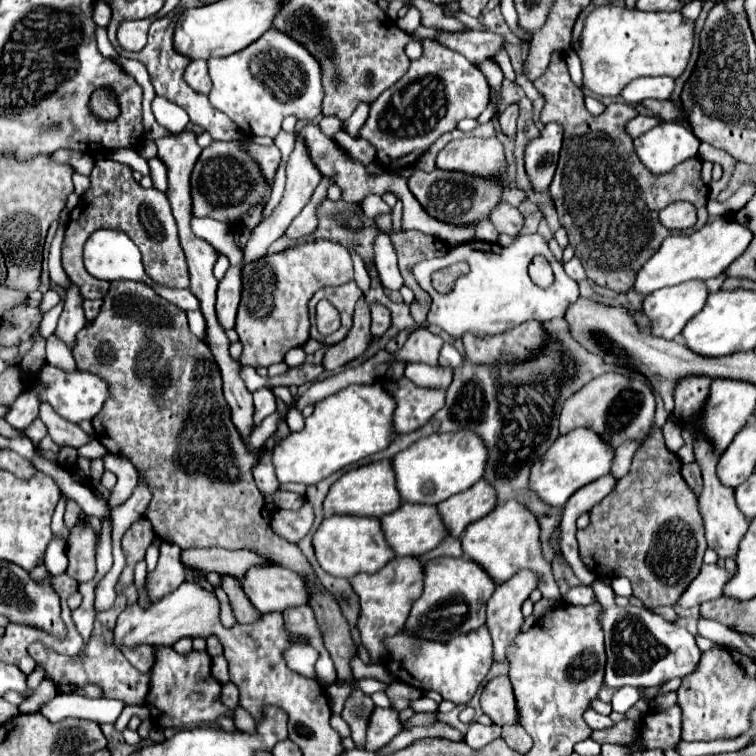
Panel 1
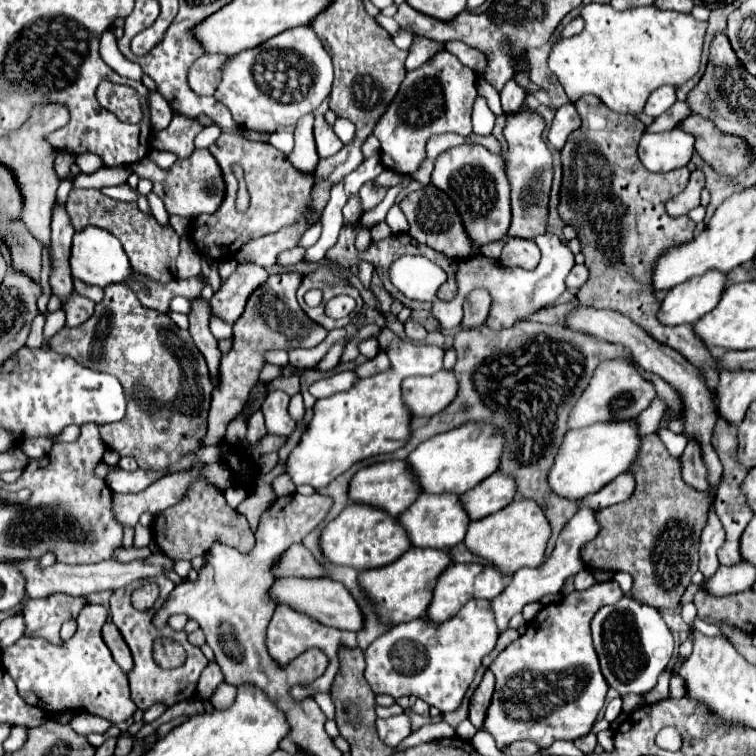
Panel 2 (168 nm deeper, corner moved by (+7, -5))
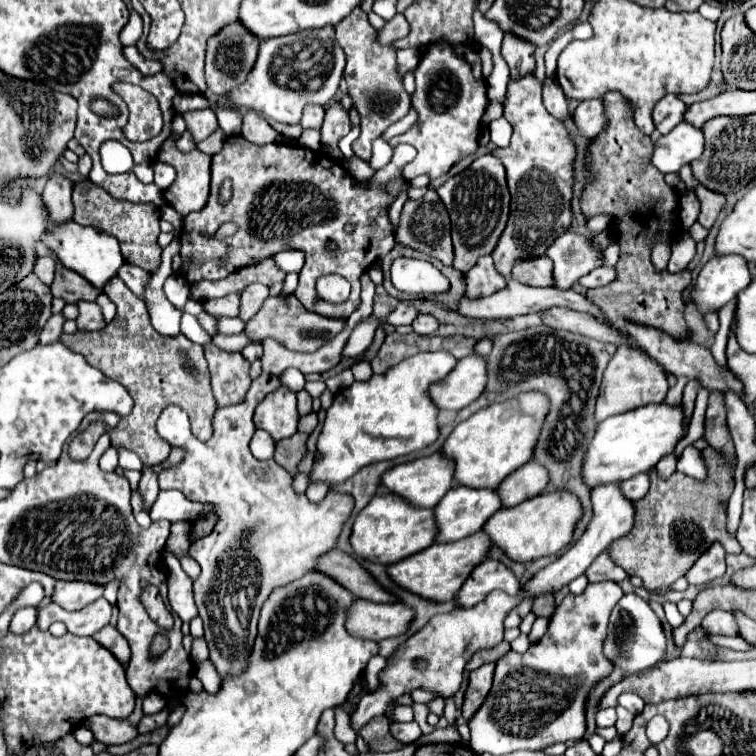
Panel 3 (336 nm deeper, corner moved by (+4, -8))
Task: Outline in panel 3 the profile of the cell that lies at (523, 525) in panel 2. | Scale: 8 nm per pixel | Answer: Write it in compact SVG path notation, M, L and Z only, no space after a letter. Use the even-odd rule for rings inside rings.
M543 492L535 498L529 498L513 508L501 508L495 512L483 530L491 536L491 540L505 550L509 558L515 562L531 562L549 554L557 554L565 548L575 532L575 524L581 520L583 508L579 498L573 492Z

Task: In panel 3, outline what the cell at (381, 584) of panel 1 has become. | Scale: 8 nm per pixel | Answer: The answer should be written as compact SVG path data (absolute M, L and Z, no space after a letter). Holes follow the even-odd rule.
M481 530L475 532L475 536L469 536L467 540L455 540L451 544L433 544L419 554L413 554L397 564L391 564L389 574L399 586L411 590L413 594L419 594L435 602L447 602L457 596L459 588L469 578L473 568L487 558L491 546L493 546L491 538Z

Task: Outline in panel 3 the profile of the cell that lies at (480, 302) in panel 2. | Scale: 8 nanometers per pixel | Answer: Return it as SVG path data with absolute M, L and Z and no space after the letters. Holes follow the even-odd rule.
M491 256L479 258L477 264L465 274L465 280L467 280L467 292L465 294L469 298L489 296L507 284L507 280L495 270Z

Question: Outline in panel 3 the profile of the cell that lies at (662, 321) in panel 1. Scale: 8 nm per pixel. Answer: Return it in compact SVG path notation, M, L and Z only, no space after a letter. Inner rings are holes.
M715 256L703 266L697 278L693 304L701 314L717 312L743 288L747 288L749 282L749 264L743 256Z

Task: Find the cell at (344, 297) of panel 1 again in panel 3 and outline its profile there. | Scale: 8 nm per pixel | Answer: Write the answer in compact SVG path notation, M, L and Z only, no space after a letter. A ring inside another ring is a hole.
M229 136L225 140L221 152L217 152L213 156L211 192L209 192L209 200L207 200L205 208L199 212L191 212L183 218L181 252L179 252L181 254L181 278L187 284L195 284L199 280L221 280L235 270L247 268L247 266L257 264L269 256L275 256L275 252L279 252L279 244L283 244L283 248L295 248L305 254L305 266L299 272L299 286L295 290L295 298L307 310L317 312L321 316L347 318L359 304L359 292L361 292L359 278L361 278L361 274L381 254L391 252L391 248L395 244L393 226L391 226L391 218L389 218L389 210L391 210L391 204L395 202L395 196L389 194L385 188L389 182L401 178L403 166L409 164L413 158L415 158L415 148L411 148L409 144L399 144L393 148L393 156L387 166L383 166L379 172L375 172L369 180L359 182L347 174L347 170L341 162L329 158L323 152L313 152L303 146L289 146L283 142L259 146L259 144L247 142L243 136ZM225 178L231 178L231 182L233 182L233 198L229 204L219 206L217 204L217 190ZM223 222L235 222L237 232L225 240L219 240L219 238L215 238L215 232L219 230L219 226ZM349 222L355 226L353 234L345 234L345 230L343 230L345 224L349 224ZM201 232L211 234L211 238L203 238ZM329 240L337 242L337 246L339 246L337 256L327 254L325 244ZM323 274L339 274L351 282L351 296L347 302L329 304L329 302L315 298L315 282ZM309 278L311 278L311 290L309 290Z

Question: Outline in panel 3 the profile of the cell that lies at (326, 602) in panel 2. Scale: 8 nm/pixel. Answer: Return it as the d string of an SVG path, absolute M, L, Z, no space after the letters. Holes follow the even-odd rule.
M357 600L351 606L347 630L357 638L379 642L405 634L413 618L415 610L405 604L375 604L369 600Z

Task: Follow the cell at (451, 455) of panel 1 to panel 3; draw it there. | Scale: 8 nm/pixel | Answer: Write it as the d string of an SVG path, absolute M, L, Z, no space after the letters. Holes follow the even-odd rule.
M523 392L517 398L491 404L455 426L441 452L455 460L455 484L469 488L495 488L513 470L531 460L535 440L549 412L549 400L541 392Z

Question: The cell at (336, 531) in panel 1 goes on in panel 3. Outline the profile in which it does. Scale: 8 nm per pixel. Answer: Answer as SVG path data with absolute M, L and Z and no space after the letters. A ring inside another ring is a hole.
M377 494L355 518L351 534L355 556L379 564L395 564L411 554L417 554L419 550L425 550L431 544L435 544L433 508L417 508L397 494Z

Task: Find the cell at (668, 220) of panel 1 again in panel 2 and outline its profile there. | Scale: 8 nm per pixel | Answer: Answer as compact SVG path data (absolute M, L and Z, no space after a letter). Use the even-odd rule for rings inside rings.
M698 169L690 175L690 181L686 185L686 189L680 195L670 199L665 204L666 211L671 217L679 217L687 215L690 209L700 205L700 191L704 187L704 173Z

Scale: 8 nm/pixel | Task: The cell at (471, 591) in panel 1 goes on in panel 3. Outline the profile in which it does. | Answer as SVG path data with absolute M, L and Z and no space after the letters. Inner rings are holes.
M487 558L485 562L479 564L479 568L475 568L471 572L467 582L461 586L461 590L457 594L459 608L471 608L471 606L483 602L485 596L493 590L503 590L503 592L515 596L519 592L519 588L521 588L519 580L503 562Z

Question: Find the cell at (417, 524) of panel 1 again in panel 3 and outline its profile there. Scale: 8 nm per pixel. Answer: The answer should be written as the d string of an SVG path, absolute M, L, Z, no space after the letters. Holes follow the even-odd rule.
M455 486L451 488L441 502L435 506L435 518L439 526L437 542L453 542L461 540L469 534L475 534L483 528L483 524L501 508L501 500L495 490L491 488L467 488L467 486Z

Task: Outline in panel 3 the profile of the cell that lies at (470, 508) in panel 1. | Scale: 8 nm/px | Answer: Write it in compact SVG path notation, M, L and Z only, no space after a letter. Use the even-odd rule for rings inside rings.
M531 460L525 466L517 468L515 472L511 472L497 488L499 498L503 502L505 508L517 506L537 494L541 494L543 490L547 490L547 470L537 462Z

